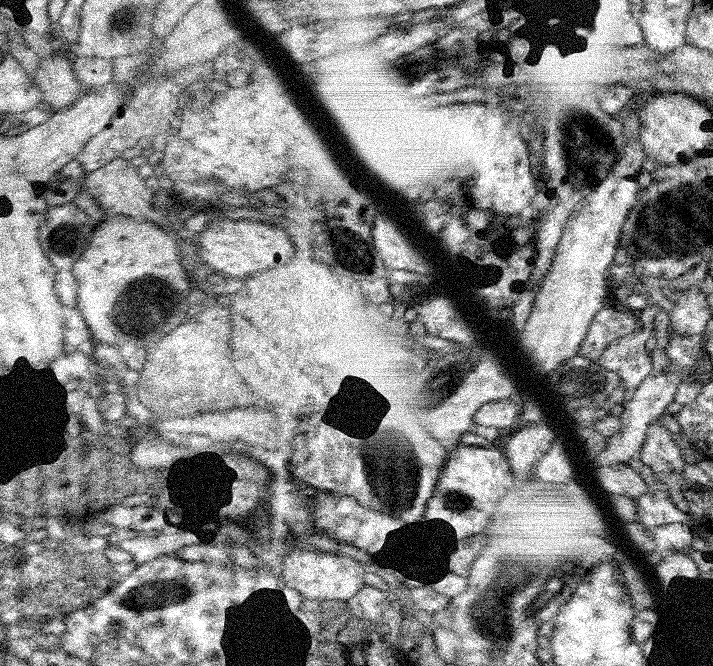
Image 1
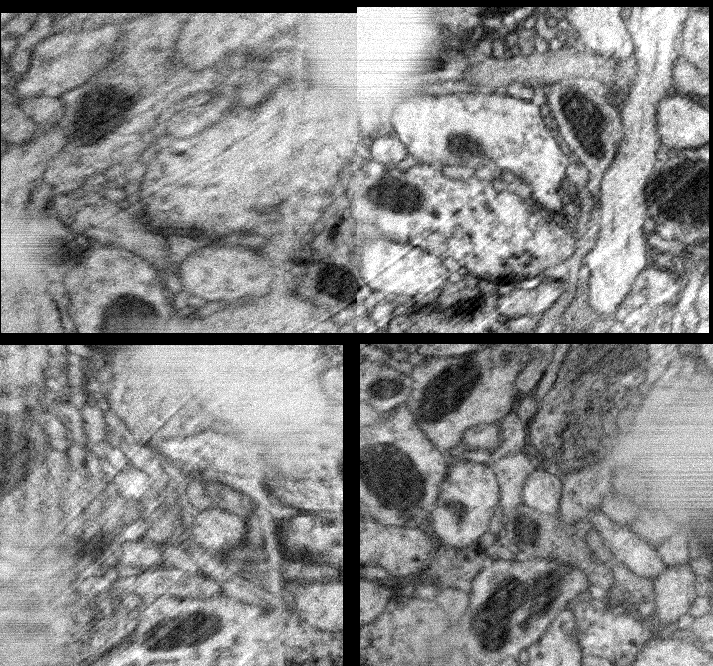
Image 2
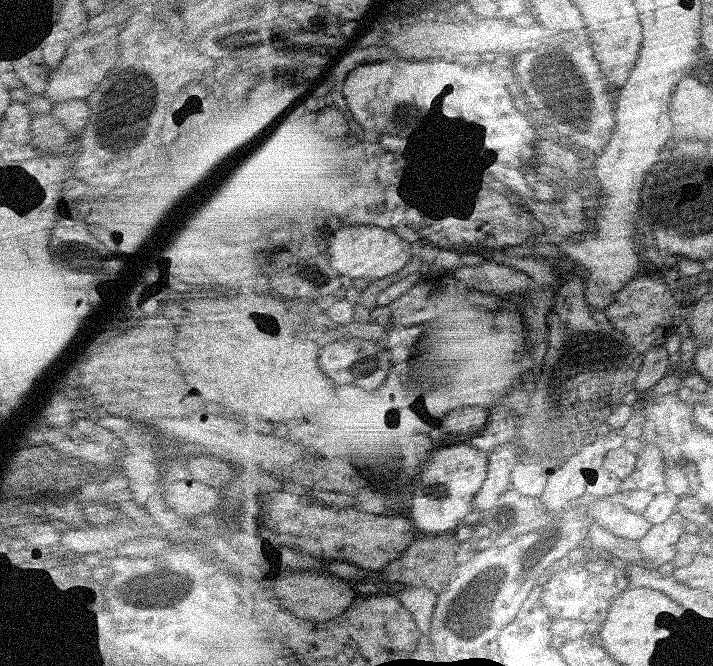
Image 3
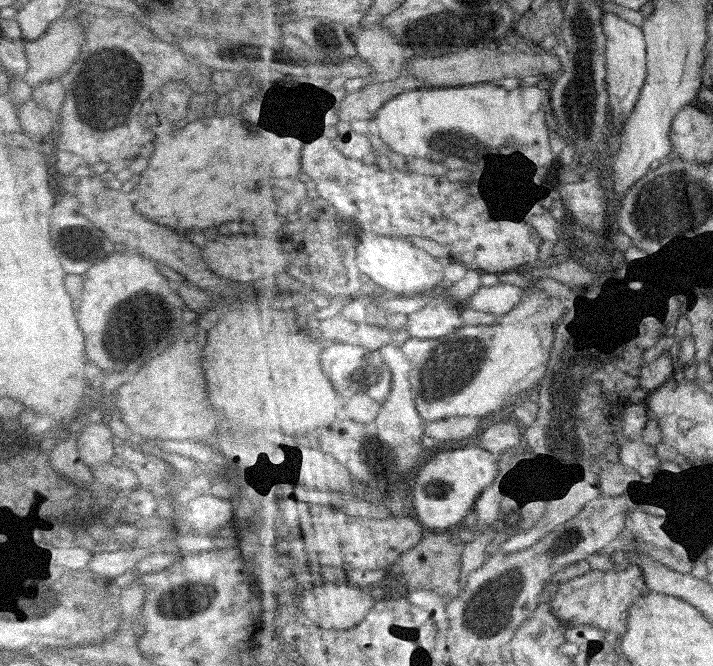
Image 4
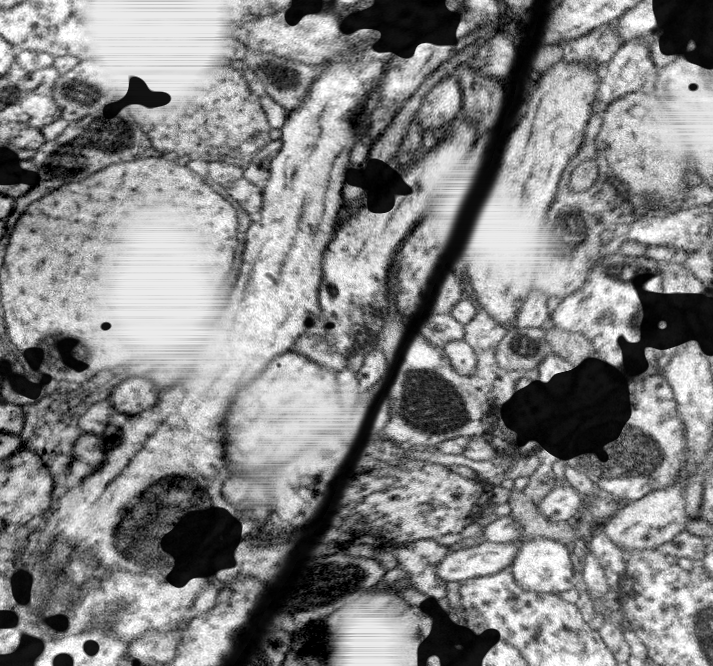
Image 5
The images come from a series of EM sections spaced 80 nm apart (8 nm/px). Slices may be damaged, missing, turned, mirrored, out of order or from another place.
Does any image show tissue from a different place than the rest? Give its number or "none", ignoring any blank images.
5

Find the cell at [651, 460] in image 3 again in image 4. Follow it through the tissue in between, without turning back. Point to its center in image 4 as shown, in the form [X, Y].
[501, 596]

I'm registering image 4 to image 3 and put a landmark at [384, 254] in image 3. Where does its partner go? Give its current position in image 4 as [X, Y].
[409, 266]

